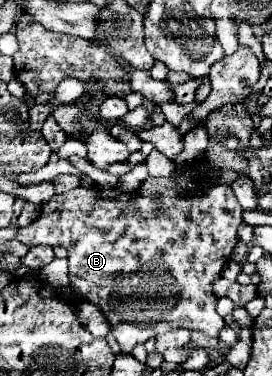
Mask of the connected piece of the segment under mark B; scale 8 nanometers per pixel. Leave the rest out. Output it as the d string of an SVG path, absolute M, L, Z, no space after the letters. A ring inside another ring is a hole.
M227 104L207 116L209 124L209 148L202 160L194 163L194 173L175 174L171 178L147 178L141 188L133 194L119 194L113 190L81 188L69 190L65 194L55 194L47 204L41 206L41 214L29 226L19 228L17 240L27 246L65 246L69 252L69 280L87 302L95 304L111 322L113 336L117 338L121 350L129 354L137 344L147 342L145 338L157 336L169 330L187 328L201 330L209 336L219 336L225 320L216 312L217 296L213 294L213 280L221 276L221 270L231 258L237 244L237 226L241 224L241 212L231 186L215 183L211 175L219 168L233 168L237 172L249 174L247 160L239 154L225 150L223 142L227 134L235 134L241 144L247 144L253 132L251 116L243 104ZM199 188L197 198L181 198L179 192Z

